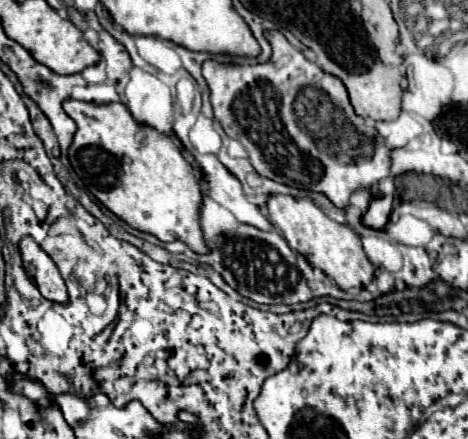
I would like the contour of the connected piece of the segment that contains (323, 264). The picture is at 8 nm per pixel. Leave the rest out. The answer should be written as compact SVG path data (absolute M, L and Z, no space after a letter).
M270 195L266 207L270 223L280 229L288 245L304 255L312 267L324 271L330 279L334 279L340 289L366 287L372 281L374 267L362 249L360 237L348 225L340 225L328 219L310 199L292 195Z

